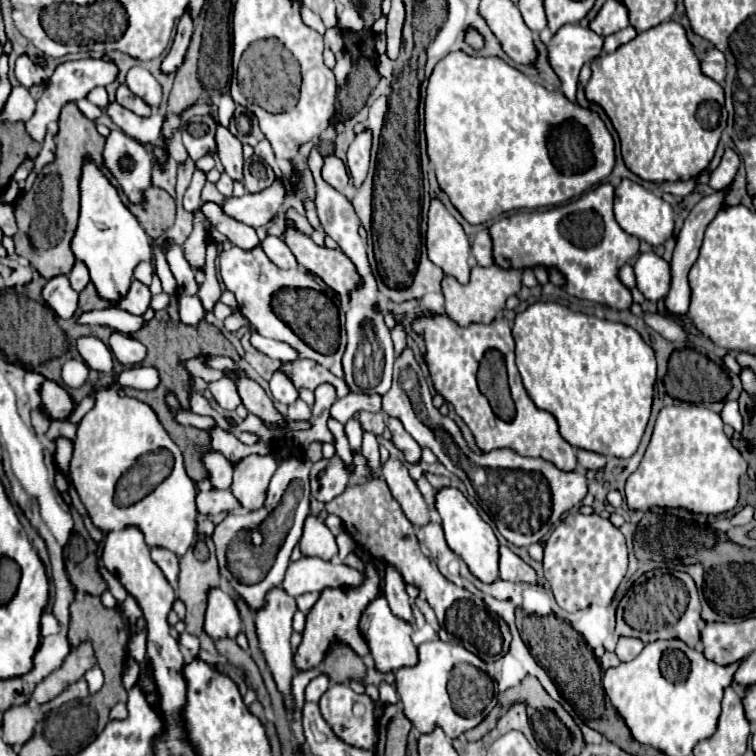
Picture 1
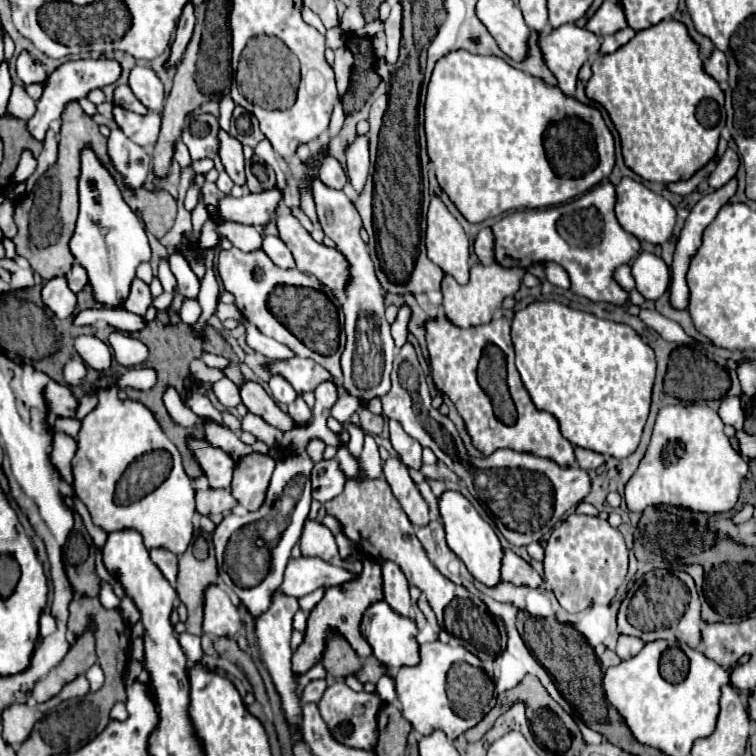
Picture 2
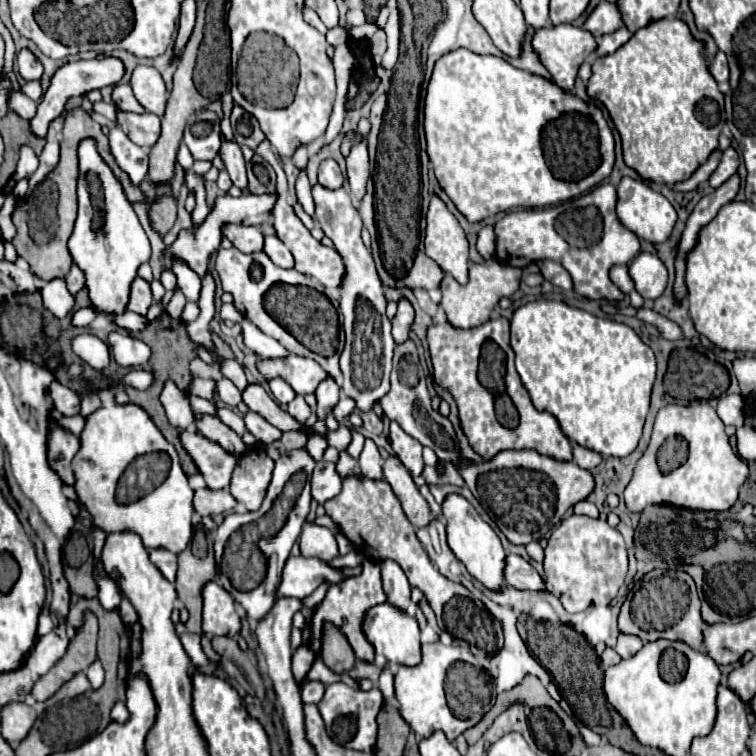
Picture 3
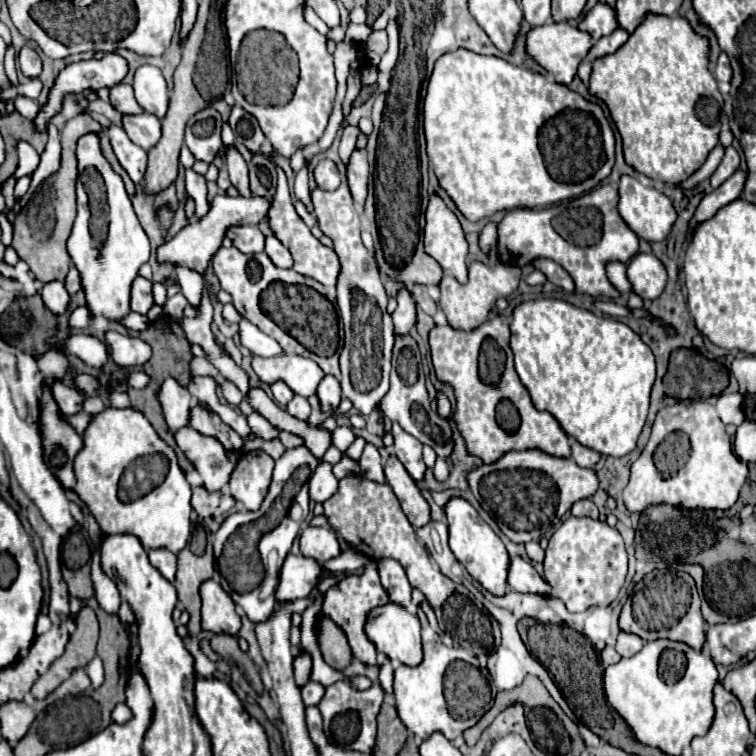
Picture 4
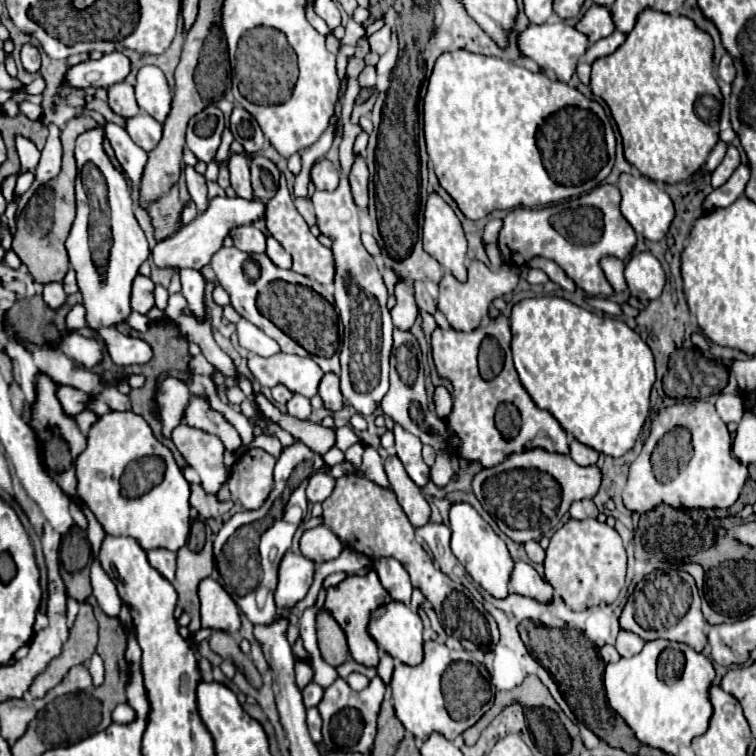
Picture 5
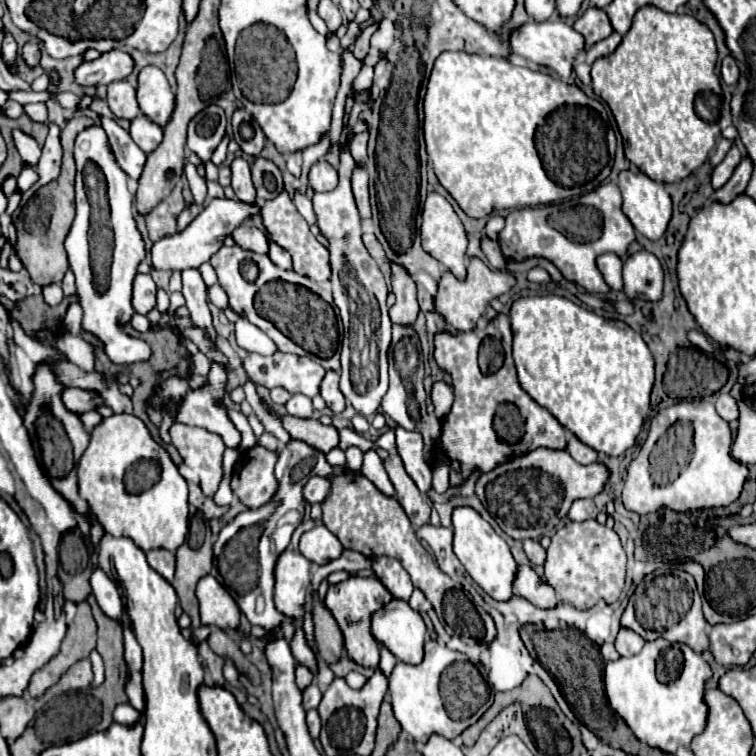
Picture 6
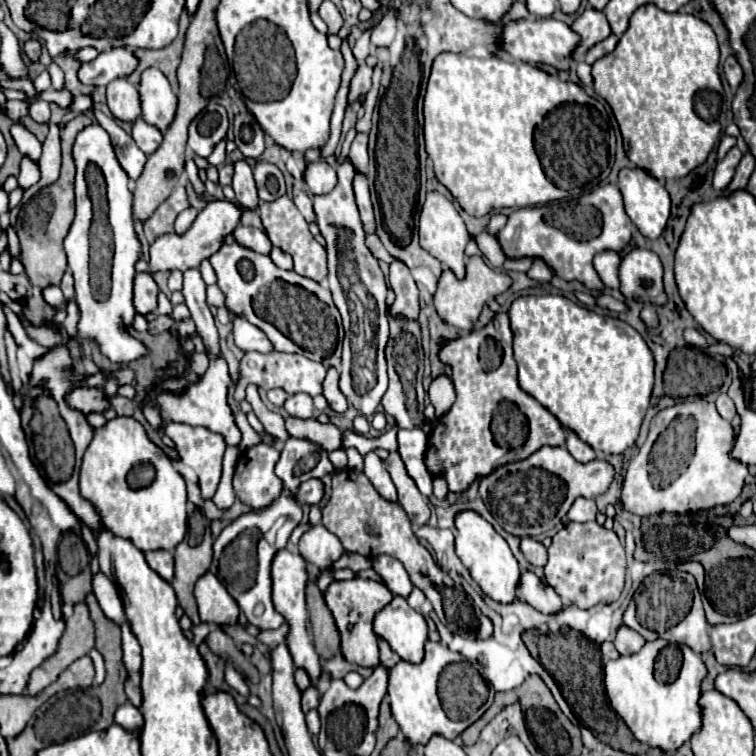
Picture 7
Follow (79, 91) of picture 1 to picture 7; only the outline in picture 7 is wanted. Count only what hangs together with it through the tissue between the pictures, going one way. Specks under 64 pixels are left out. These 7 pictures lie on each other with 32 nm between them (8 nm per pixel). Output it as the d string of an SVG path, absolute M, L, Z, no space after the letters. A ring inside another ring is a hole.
M112 48L112 50L100 52L96 60L84 62L78 70L78 78L82 84L106 86L116 78L130 76L136 66L138 66L138 60L132 52L124 48Z

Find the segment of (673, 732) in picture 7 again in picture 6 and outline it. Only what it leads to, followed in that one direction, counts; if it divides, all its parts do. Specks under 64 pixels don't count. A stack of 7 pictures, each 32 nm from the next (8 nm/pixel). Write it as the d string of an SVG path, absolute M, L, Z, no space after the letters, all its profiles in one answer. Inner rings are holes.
M664 638L646 642L636 656L608 662L604 668L604 688L610 706L624 718L640 742L668 754L676 754L680 746L690 746L690 740L704 732L708 718L704 690L710 678L712 668L702 654L696 654L686 644L672 644ZM662 654L668 658L666 666L670 666L666 672L658 670ZM668 654L682 654L682 658Z

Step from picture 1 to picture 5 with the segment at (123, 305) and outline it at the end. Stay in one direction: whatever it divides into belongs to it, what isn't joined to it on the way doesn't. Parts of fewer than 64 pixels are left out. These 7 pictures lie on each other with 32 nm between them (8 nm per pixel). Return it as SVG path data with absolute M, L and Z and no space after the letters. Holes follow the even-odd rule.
M138 274L132 284L132 310L138 314L146 314L152 306L154 306L154 282Z

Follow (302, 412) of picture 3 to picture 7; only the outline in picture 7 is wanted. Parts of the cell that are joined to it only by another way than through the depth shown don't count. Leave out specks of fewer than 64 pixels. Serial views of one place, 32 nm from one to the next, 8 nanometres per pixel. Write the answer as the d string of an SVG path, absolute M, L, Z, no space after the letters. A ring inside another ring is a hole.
M294 394L284 402L284 410L294 418L312 418L312 398L308 394Z

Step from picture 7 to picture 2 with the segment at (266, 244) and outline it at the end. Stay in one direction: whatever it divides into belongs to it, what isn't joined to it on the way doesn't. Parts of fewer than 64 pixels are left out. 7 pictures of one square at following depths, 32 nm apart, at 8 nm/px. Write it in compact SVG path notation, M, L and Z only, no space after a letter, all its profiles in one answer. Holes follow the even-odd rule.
M220 220L218 232L228 238L236 248L240 248L242 252L252 252L258 250L262 246L262 236L254 226L246 226L246 224L236 224L232 220Z

